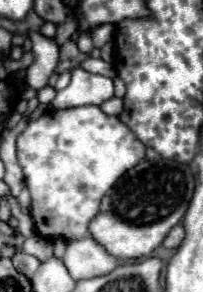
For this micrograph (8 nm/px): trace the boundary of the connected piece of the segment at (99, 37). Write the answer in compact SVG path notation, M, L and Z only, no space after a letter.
M100 24L100 26L96 26L96 28L90 32L90 36L92 36L94 46L96 46L96 48L102 48L106 42L110 42L110 40L114 38L114 26L112 26L112 24Z

